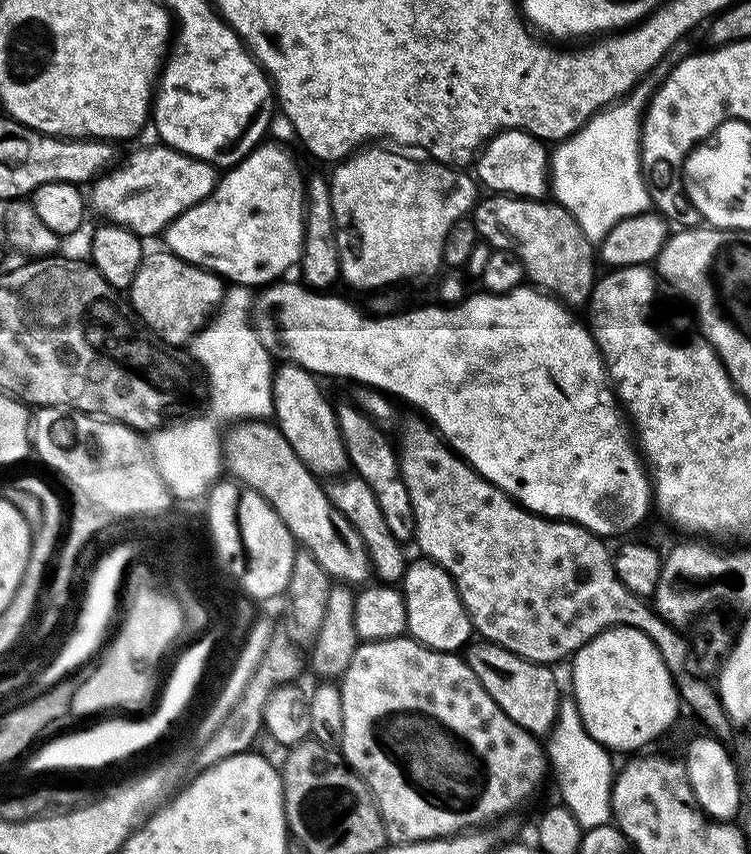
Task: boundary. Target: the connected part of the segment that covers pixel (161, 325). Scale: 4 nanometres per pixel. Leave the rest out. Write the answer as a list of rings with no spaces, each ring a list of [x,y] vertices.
[[[149,251],[143,257],[130,287],[130,303],[144,323],[155,329],[169,345],[180,346],[183,340],[191,341],[221,311],[226,284],[215,272],[188,264],[173,252],[159,251]]]

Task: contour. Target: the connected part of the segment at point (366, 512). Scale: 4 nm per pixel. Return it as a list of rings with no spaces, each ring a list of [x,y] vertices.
[[[340,474],[329,479],[324,484],[324,492],[330,498],[330,502],[343,516],[354,526],[354,530],[362,538],[362,542],[368,551],[368,560],[372,563],[372,572],[375,579],[380,582],[400,582],[404,578],[406,559],[404,560],[404,548],[396,541],[393,525],[385,518],[384,511],[376,501],[376,495],[372,487],[364,481],[359,474]]]

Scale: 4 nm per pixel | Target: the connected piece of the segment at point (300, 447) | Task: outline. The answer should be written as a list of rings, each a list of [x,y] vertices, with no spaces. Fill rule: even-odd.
[[[284,362],[281,365],[275,369],[272,378],[275,423],[313,472],[324,478],[343,473],[347,469],[344,467],[349,467],[350,457],[344,446],[344,433],[336,421],[336,408],[324,397],[321,381],[301,364]],[[303,432],[308,435],[308,440],[304,440]]]

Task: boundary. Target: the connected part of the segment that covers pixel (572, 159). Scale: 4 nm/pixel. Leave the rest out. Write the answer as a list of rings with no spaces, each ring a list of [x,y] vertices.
[[[691,39],[676,40],[666,54],[650,71],[639,80],[627,94],[620,97],[614,104],[607,108],[601,108],[596,115],[591,116],[576,133],[561,140],[550,152],[550,196],[553,196],[559,207],[567,210],[578,222],[582,234],[593,242],[604,239],[618,222],[622,222],[631,216],[637,216],[640,212],[647,212],[650,208],[648,184],[644,181],[644,170],[640,167],[640,134],[642,131],[642,117],[648,110],[648,101],[651,100],[660,83],[672,73],[672,68],[678,66],[687,56],[693,55]]]

